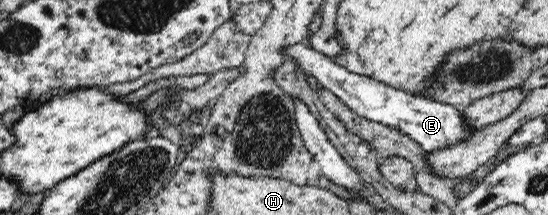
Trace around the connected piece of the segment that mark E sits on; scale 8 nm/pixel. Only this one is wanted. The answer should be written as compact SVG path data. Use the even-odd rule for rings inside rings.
M306 42L285 47L284 54L287 58L294 60L294 63L298 64L307 76L314 76L318 84L335 94L338 102L348 106L367 120L379 122L379 125L397 129L409 135L427 153L457 144L459 141L468 139L472 134L477 134L477 129L471 129L464 121L462 108L435 102L421 95L412 95L377 79L349 72L345 67L333 62L333 59L327 55L311 48Z

